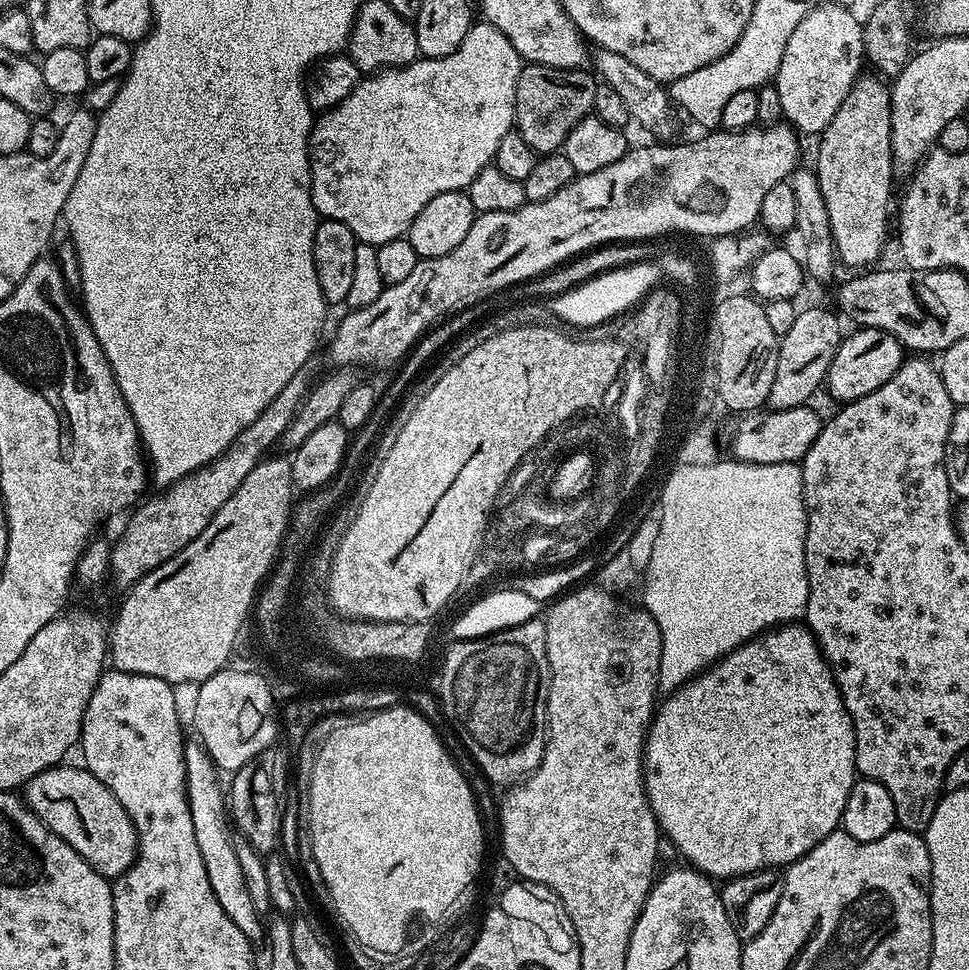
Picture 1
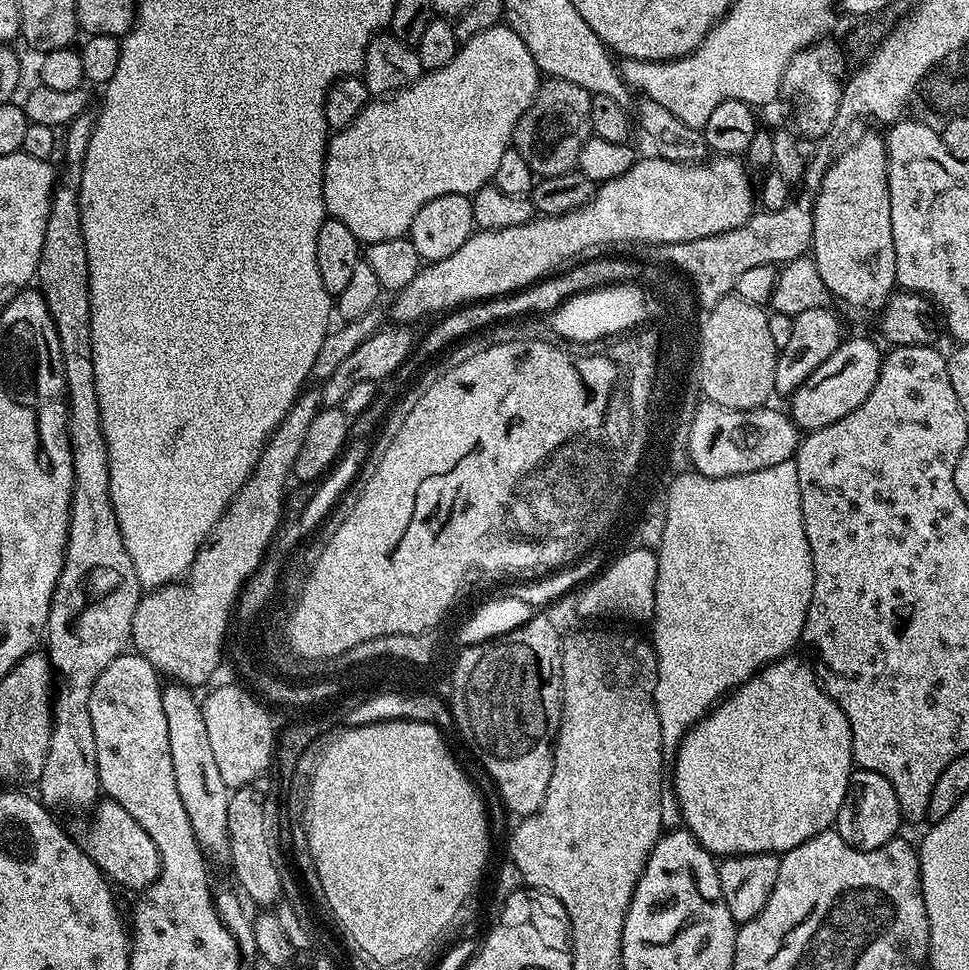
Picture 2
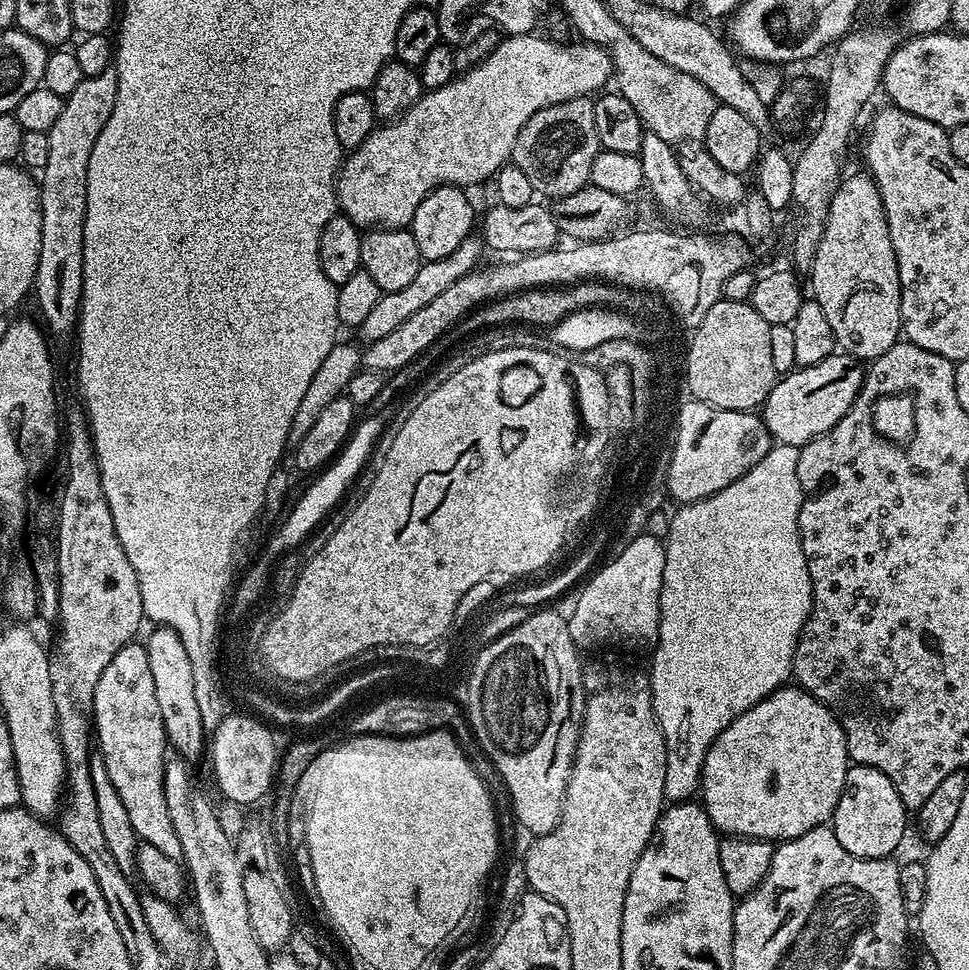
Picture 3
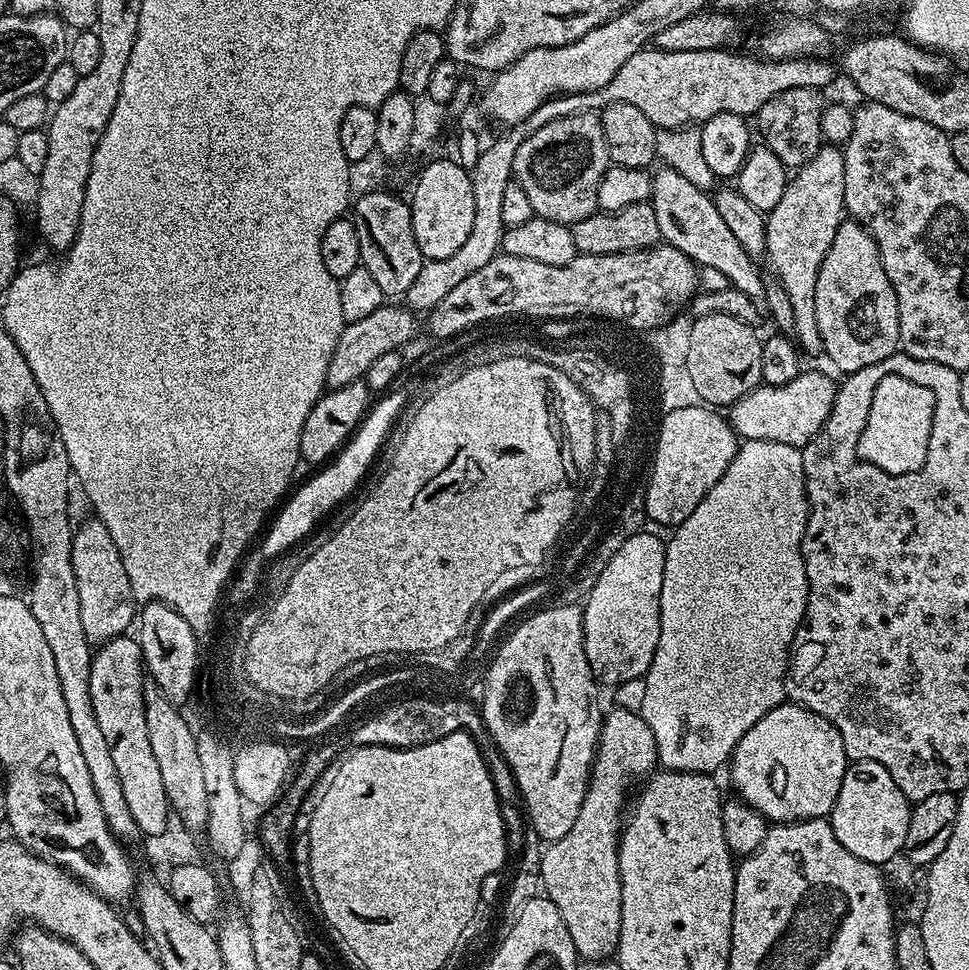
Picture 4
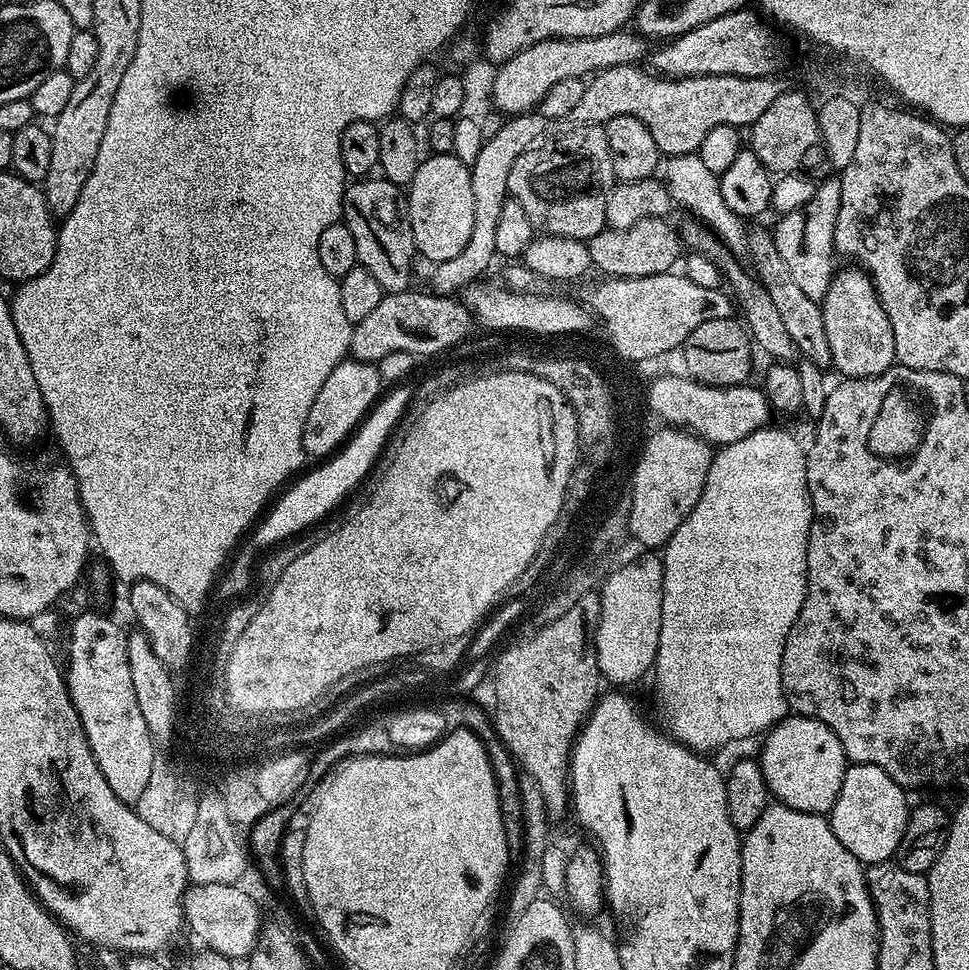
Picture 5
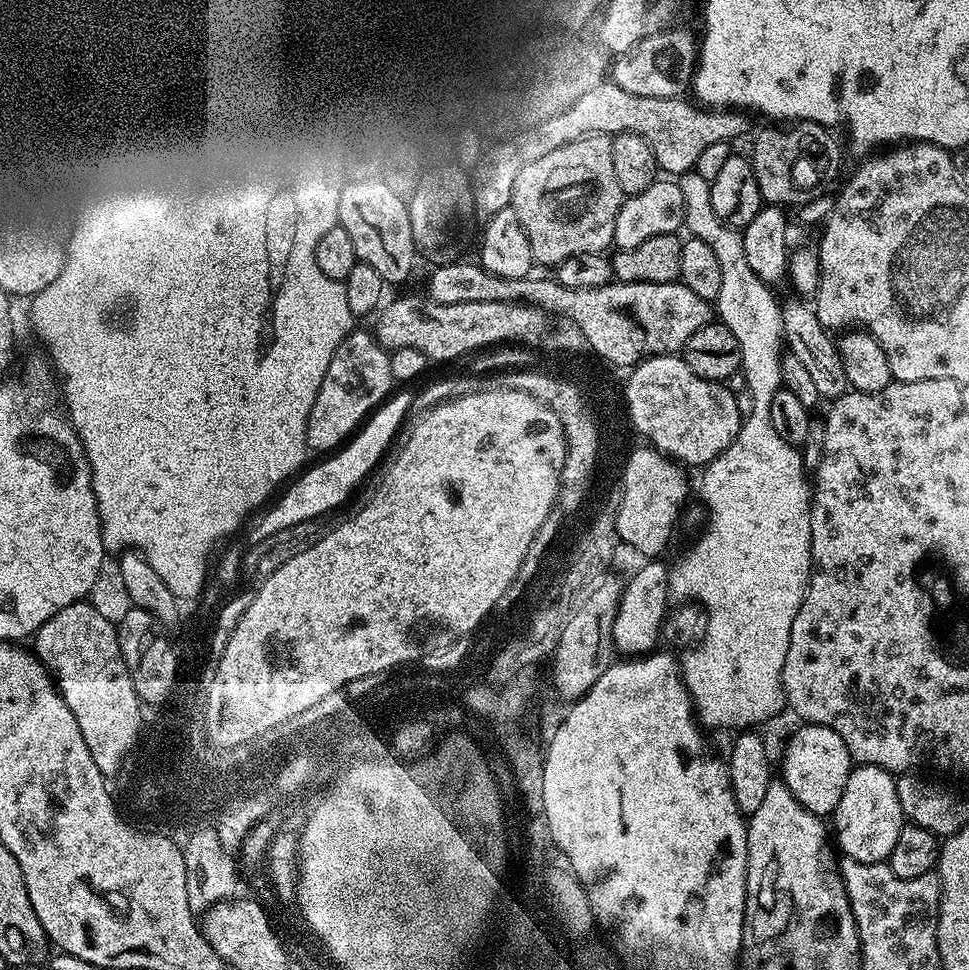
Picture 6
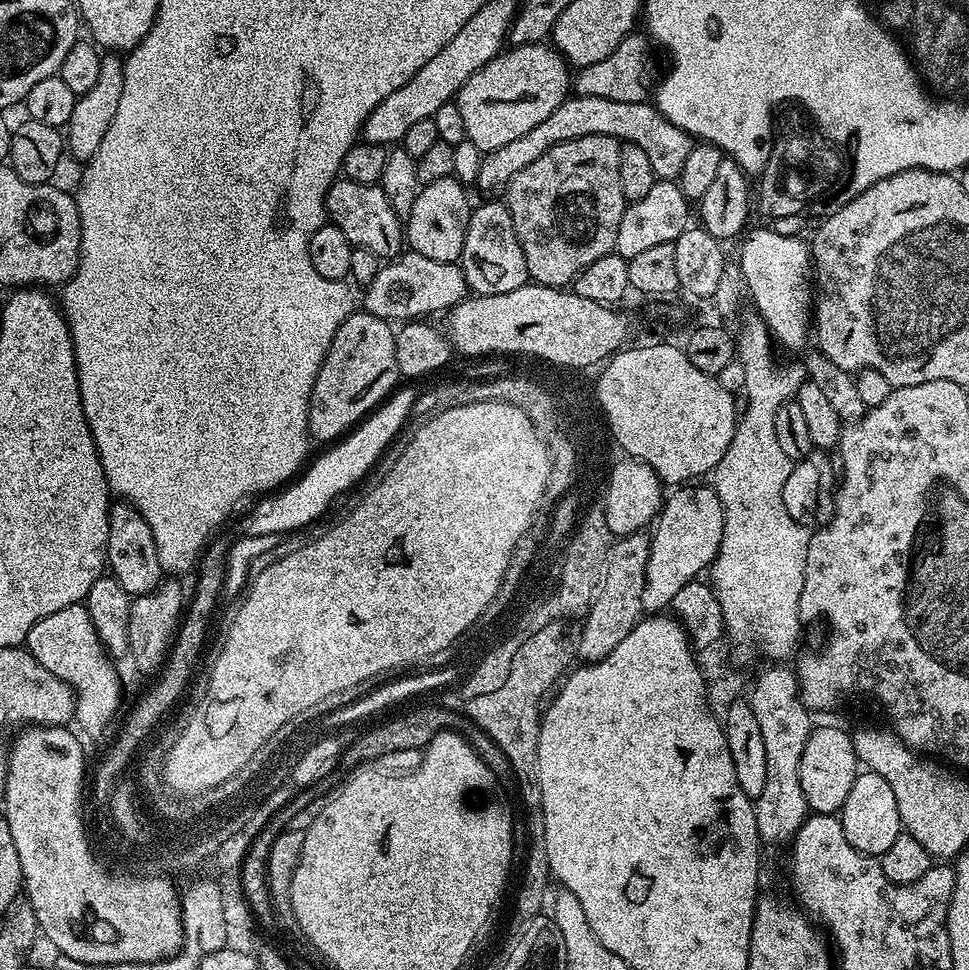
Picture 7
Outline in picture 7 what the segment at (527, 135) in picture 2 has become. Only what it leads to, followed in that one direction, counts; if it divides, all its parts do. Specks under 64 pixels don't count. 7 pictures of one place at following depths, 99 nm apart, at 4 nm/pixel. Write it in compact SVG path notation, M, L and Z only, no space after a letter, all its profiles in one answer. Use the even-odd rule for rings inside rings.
M612 136L574 138L546 150L538 162L512 176L506 203L526 254L529 281L564 288L598 258L615 253L618 222L626 207L618 174L620 145Z

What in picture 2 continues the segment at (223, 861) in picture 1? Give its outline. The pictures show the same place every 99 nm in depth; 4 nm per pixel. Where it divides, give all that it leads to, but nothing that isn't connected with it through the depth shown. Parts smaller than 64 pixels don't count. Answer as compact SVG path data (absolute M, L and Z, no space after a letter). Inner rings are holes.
M168 682L163 685L162 708L166 713L166 730L170 733L170 758L174 761L174 783L186 806L186 818L194 830L205 857L227 861L228 850L228 798L230 789L222 782L222 774L210 747L206 731L206 718L202 718L202 704L193 689Z

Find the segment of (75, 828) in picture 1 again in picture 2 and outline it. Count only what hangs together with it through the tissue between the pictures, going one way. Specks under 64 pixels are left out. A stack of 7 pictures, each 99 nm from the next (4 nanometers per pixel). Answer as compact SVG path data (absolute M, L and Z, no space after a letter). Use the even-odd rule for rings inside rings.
M104 798L95 805L96 820L88 824L88 829L84 832L82 847L84 853L100 868L101 872L108 877L113 885L121 884L124 888L129 888L133 894L139 894L144 889L149 888L158 878L160 873L160 855L158 846L154 846L154 841L150 839L150 834L118 806L110 798Z

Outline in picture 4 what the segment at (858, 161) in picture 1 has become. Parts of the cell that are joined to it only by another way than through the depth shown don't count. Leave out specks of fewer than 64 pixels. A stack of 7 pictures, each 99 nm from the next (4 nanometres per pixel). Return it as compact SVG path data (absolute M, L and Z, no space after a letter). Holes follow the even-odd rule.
M846 218L840 223L834 242L830 242L830 250L826 250L826 258L822 258L818 286L814 286L814 314L818 318L818 334L822 334L824 343L823 355L828 356L840 374L857 372L897 355L900 348L898 298L894 294L894 286L890 286L890 278L886 278L874 238L857 220Z

